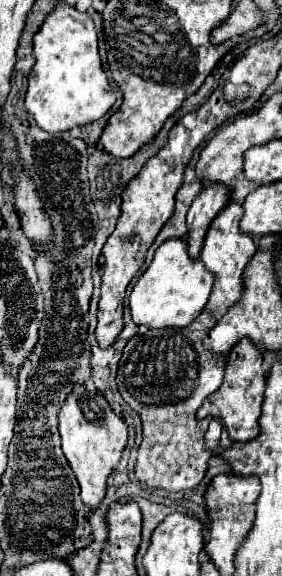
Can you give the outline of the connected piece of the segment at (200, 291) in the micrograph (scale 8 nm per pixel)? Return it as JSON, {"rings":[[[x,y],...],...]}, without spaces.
{"rings":[[[167,239],[157,251],[149,269],[137,281],[129,301],[133,321],[145,327],[187,327],[205,307],[215,275],[205,269],[201,259],[191,259],[185,239]]]}

